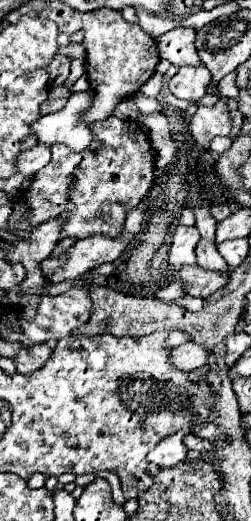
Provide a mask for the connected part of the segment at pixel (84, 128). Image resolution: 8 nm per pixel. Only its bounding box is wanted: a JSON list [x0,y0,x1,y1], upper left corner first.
[31,91,93,151]

